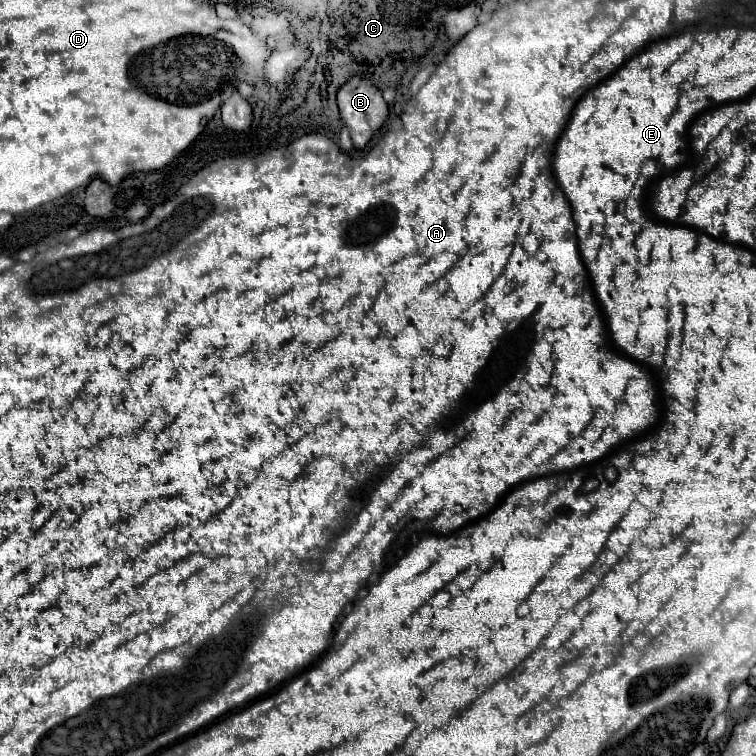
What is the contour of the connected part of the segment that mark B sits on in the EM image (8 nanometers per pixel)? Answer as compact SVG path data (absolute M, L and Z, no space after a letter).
M353 77L339 89L337 101L341 119L349 127L353 147L359 151L365 149L389 117L389 107L383 101L381 91L369 79Z

